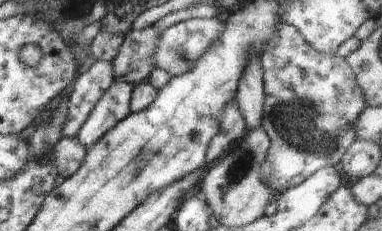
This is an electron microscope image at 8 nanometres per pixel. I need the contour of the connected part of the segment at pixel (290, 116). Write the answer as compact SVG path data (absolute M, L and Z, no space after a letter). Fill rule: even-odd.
M282 22L278 26L276 35L266 44L259 59L265 91L261 127L271 141L265 160L261 163L260 179L278 195L301 184L322 168L338 167L345 151L356 141L354 124L366 104L355 73L344 57L326 55L315 50L307 44L299 30L289 23Z

